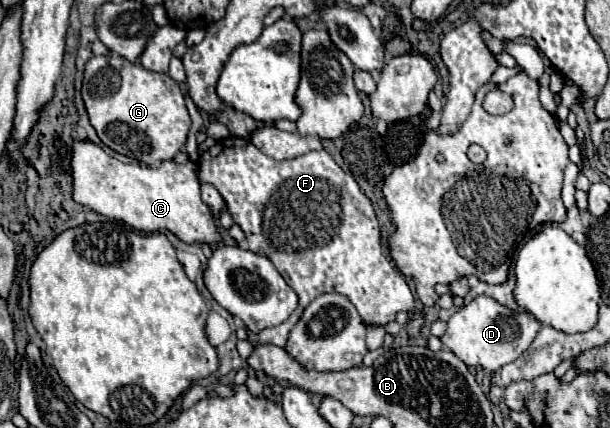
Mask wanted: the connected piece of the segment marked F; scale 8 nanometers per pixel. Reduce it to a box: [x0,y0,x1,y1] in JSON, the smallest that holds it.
[197,137,415,347]

